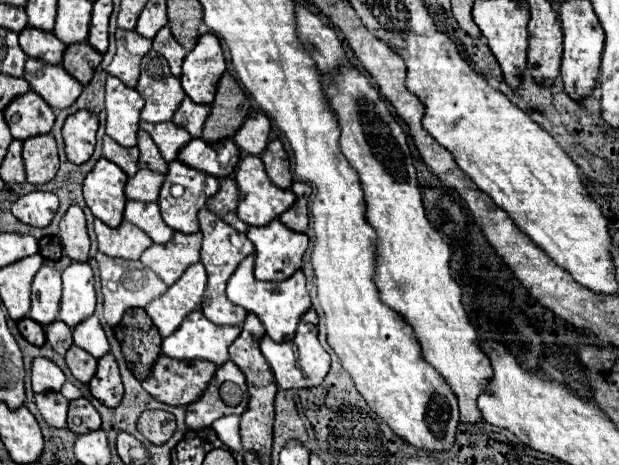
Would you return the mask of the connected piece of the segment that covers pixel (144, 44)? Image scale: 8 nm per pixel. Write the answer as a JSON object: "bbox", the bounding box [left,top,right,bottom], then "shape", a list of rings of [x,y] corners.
{"bbox":[109,30,151,88],"shape":[[[117,30],[117,54],[109,64],[109,74],[117,76],[127,86],[135,88],[139,80],[141,58],[151,50],[151,40],[139,36],[135,30]]]}

